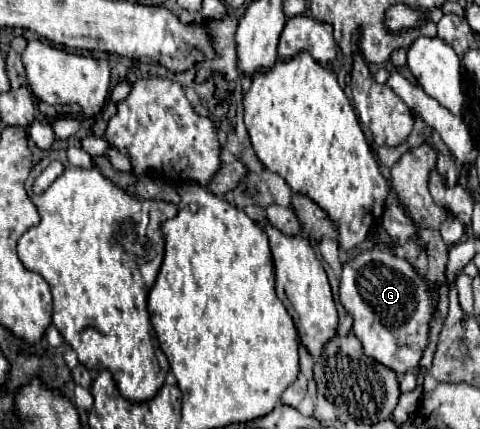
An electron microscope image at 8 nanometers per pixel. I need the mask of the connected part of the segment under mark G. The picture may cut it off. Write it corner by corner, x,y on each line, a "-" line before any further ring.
372,249
342,267
340,303
352,315
352,331
360,339
364,355
392,369
408,373
418,367
428,343
428,321
432,319
432,295
414,267
390,251

